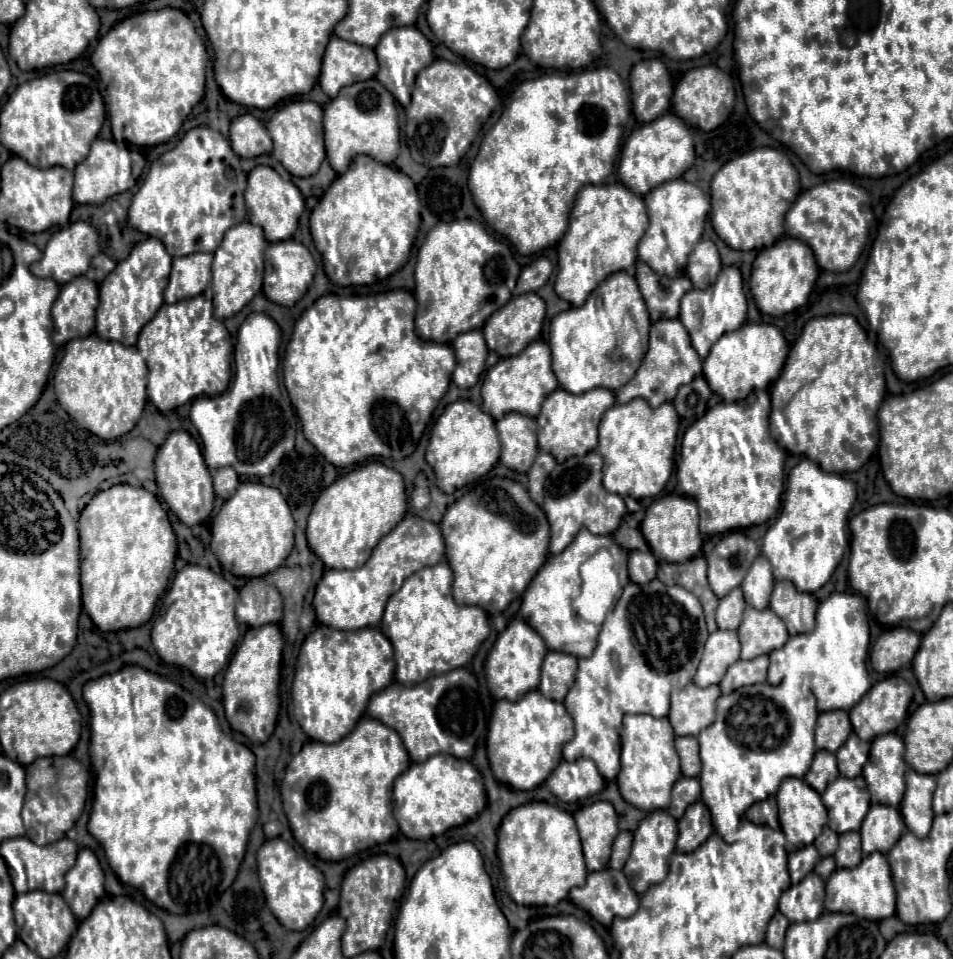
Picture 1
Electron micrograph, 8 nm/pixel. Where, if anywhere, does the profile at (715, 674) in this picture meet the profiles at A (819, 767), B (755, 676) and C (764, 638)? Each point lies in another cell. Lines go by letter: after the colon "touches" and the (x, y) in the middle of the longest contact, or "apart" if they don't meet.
A: apart
B: touches (727, 669)
C: touches (739, 644)

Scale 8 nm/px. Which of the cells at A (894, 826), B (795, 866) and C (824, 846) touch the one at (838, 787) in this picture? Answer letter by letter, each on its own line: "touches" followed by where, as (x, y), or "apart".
A: touches (864, 816)
B: apart
C: touches (832, 830)

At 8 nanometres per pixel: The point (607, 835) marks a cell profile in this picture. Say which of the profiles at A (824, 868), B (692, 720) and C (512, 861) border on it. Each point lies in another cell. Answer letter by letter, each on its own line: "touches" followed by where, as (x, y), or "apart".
A: apart
B: apart
C: touches (581, 843)

